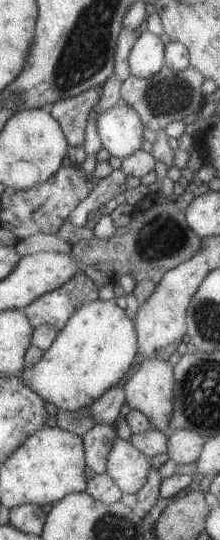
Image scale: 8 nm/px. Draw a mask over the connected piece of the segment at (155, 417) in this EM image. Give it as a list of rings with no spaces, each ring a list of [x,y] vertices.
[[[146,359],[124,384],[128,409],[142,411],[153,428],[167,431],[173,415],[175,375],[168,360]]]

